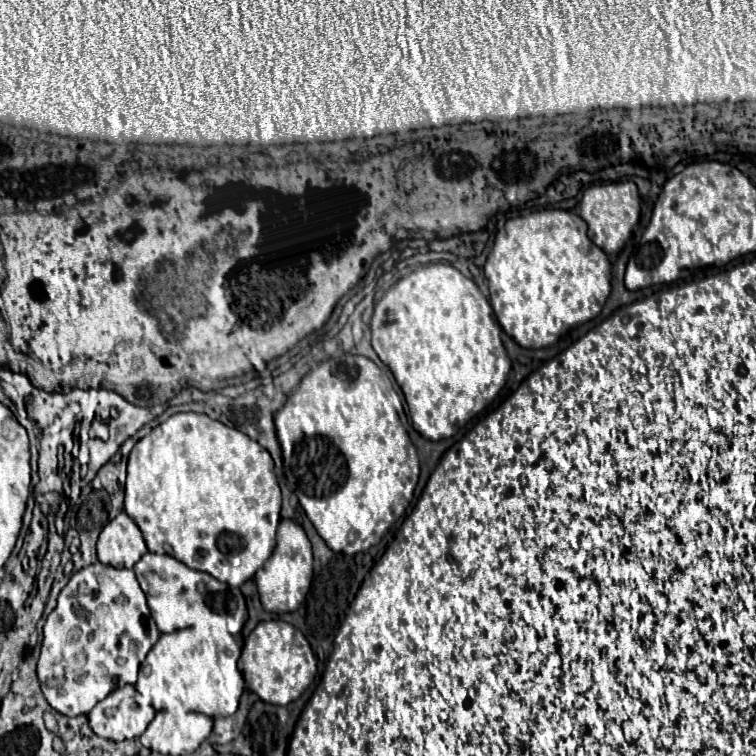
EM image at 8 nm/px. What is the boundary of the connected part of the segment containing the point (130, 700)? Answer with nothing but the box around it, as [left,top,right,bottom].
[88,668,160,740]

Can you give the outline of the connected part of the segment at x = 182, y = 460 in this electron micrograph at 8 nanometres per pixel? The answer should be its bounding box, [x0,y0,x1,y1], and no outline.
[124,412,280,586]

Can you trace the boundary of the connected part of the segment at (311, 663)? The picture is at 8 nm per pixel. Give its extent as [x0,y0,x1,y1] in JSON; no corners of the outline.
[240,620,316,706]

